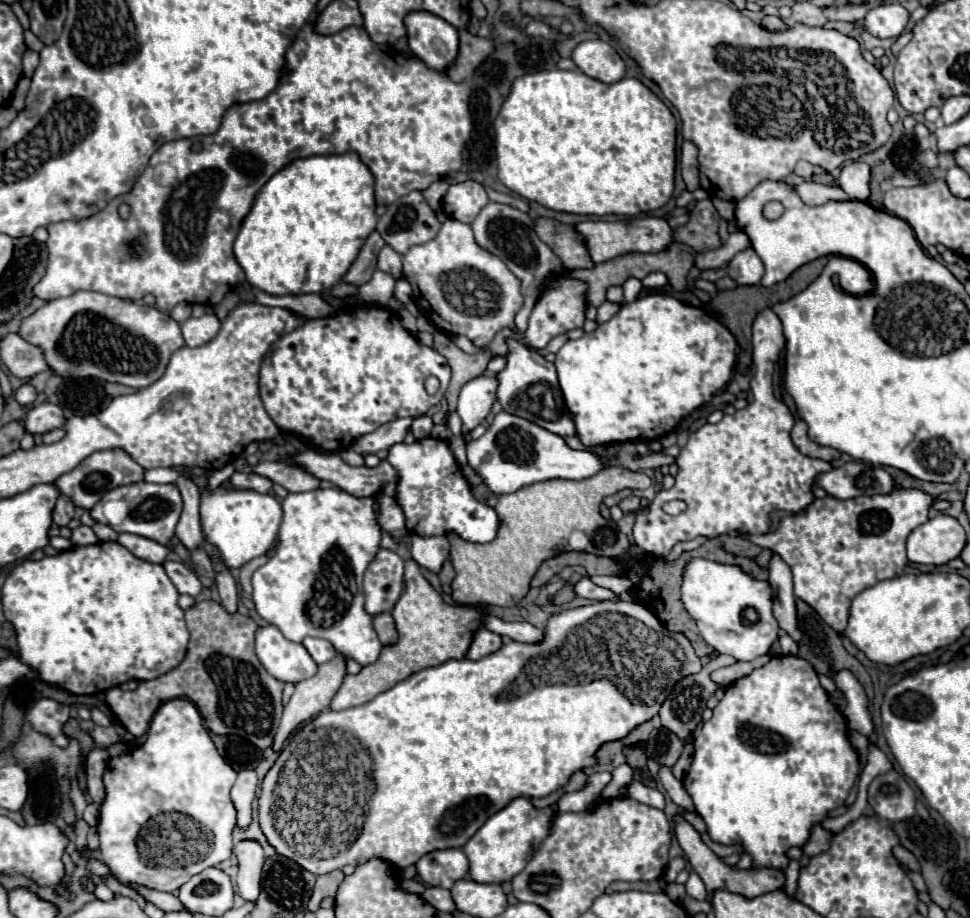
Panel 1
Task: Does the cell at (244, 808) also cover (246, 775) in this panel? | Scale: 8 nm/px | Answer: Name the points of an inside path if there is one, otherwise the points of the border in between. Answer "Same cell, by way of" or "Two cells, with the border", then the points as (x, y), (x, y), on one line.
Same cell, by way of (243, 791)

